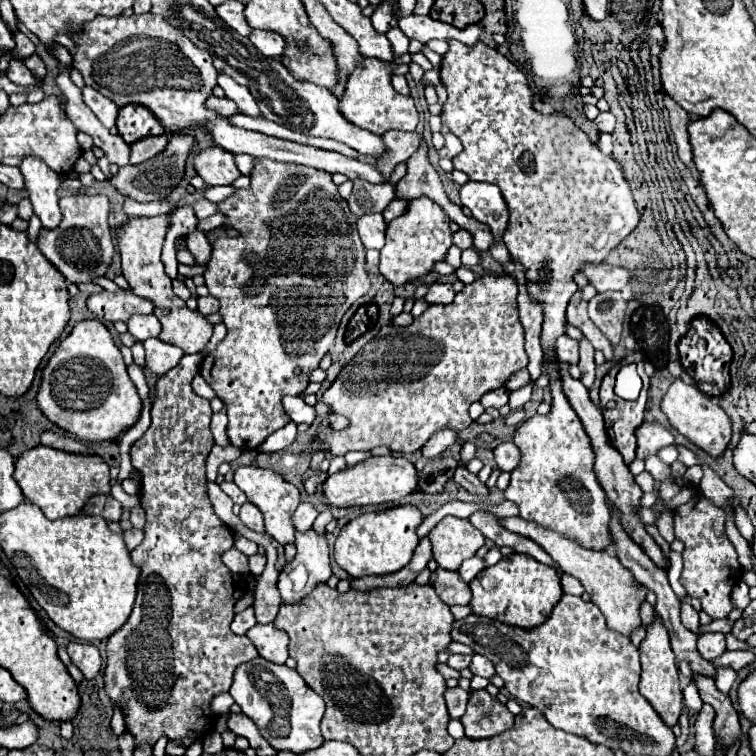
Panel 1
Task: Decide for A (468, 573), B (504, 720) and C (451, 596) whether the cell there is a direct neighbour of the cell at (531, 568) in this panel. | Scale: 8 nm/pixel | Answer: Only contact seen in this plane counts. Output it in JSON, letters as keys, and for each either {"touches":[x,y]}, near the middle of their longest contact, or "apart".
{"A":{"touches":[477,575]},"B":"apart","C":{"touches":[471,593]}}

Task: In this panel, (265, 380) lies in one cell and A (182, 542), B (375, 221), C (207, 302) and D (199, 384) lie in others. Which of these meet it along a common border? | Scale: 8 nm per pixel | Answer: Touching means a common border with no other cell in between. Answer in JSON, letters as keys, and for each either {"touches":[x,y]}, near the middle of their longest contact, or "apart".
{"A":{"touches":[199,363]},"B":{"touches":[359,235]},"C":{"touches":[217,300]},"D":{"touches":[208,384]}}

